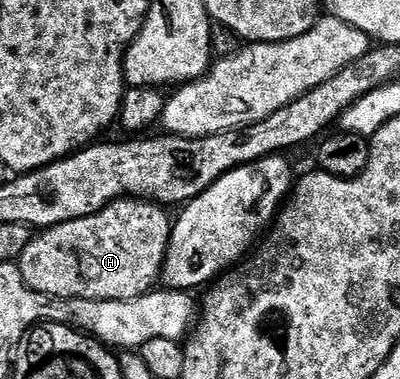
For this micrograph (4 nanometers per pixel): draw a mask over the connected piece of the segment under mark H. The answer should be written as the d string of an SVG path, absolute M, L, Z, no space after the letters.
M125 198L115 200L112 204L107 204L98 214L71 220L65 224L59 224L53 228L43 229L39 234L33 235L32 239L22 250L18 261L18 267L26 286L30 286L33 292L43 296L55 296L58 300L137 300L139 296L145 296L146 293L153 291L157 287L164 271L164 259L168 254L168 244L172 238L172 227L174 225L173 217L168 217L161 205L143 198Z

